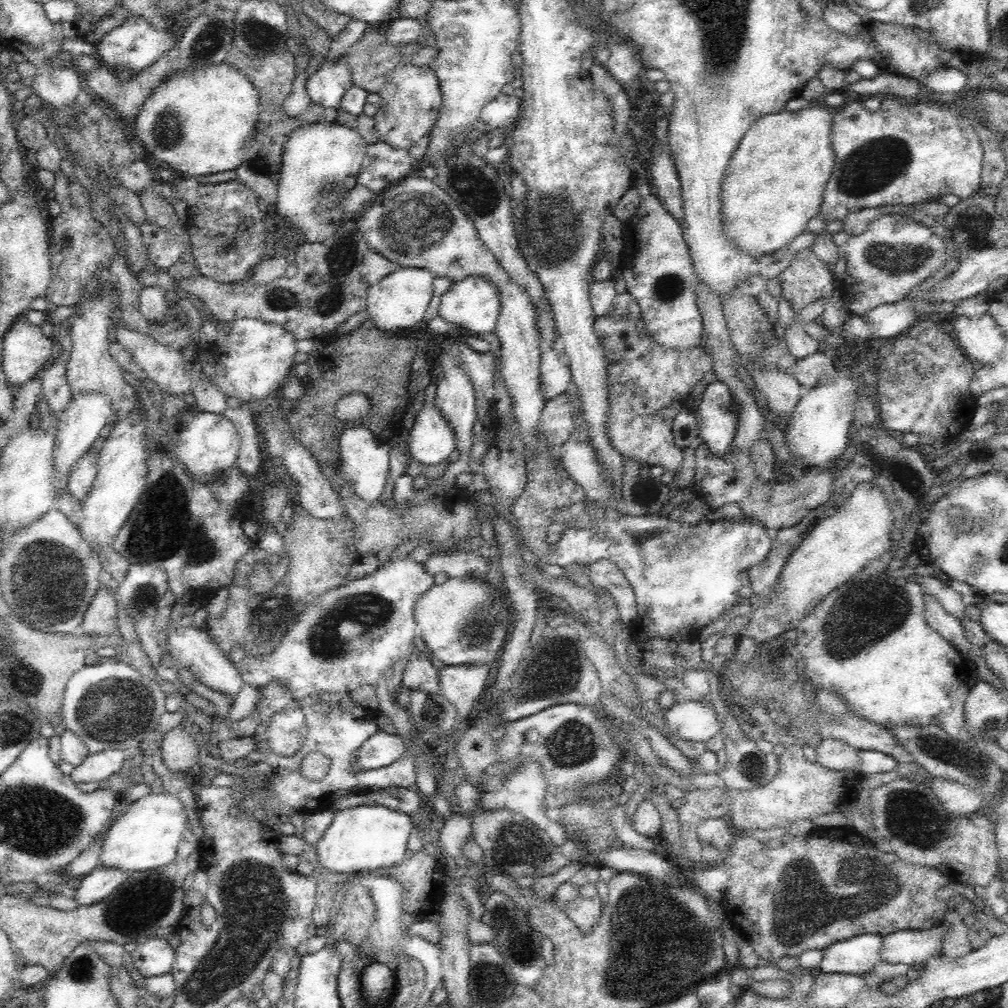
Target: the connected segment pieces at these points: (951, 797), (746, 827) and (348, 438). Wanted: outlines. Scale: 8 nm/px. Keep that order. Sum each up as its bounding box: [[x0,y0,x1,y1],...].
[[932,779,982,817],[725,742,864,833],[338,426,389,502]]

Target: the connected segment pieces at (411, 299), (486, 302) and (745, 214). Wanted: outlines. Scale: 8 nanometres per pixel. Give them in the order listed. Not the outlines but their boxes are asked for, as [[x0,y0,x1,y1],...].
[[367,267,435,331],[439,275,500,334],[720,103,835,260]]

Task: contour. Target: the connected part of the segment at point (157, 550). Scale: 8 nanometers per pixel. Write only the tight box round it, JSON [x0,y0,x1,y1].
[109,449,263,627]

